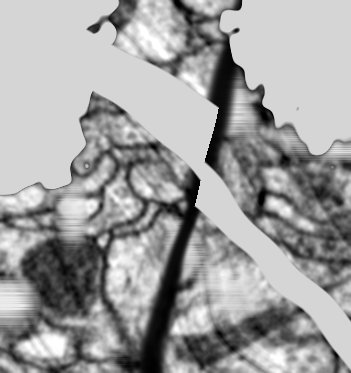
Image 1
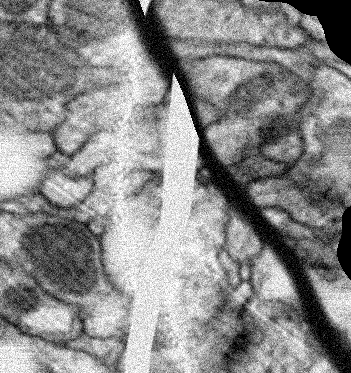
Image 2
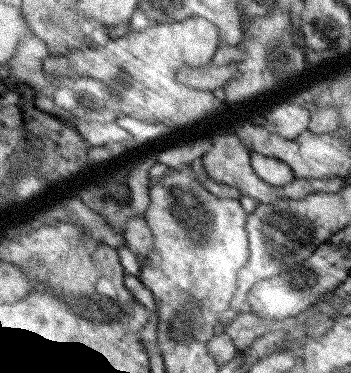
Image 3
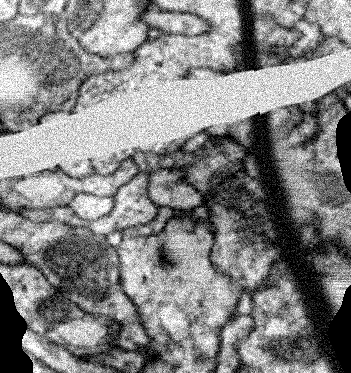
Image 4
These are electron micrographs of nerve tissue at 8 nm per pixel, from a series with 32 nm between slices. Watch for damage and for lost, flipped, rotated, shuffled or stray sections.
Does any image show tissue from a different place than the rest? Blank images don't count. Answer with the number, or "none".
none

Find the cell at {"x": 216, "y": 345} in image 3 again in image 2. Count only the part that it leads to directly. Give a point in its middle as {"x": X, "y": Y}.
{"x": 156, "y": 359}

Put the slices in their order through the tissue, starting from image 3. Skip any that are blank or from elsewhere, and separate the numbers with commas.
3, 4, 1, 2

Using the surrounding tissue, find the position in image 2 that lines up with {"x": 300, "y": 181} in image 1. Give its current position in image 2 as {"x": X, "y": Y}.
{"x": 303, "y": 187}

